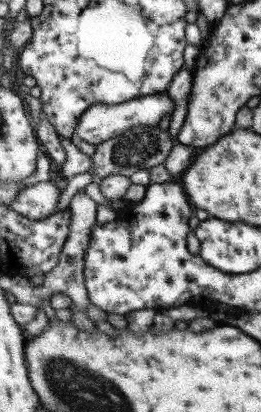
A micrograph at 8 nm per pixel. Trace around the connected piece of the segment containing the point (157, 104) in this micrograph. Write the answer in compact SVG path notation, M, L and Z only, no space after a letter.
M168 92L138 97L122 104L93 104L85 112L83 118L79 118L77 132L73 134L72 140L76 137L82 137L86 142L98 145L105 140L120 136L123 132L128 132L135 126L142 126L143 124L155 126L155 124L160 124L163 122L163 118L167 118L169 114L173 116L176 110L177 102Z

